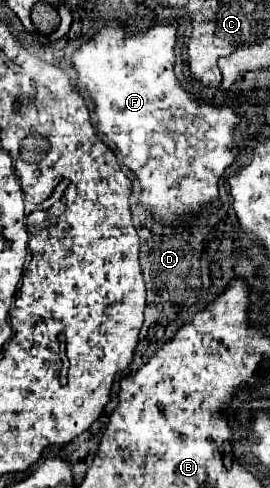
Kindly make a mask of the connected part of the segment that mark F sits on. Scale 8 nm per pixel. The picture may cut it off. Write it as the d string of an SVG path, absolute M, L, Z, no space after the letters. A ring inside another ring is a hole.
M109 23L89 43L85 43L75 55L73 65L79 71L79 87L85 87L95 101L97 125L119 149L123 163L137 175L141 183L139 203L147 215L175 221L183 213L201 211L209 203L217 201L217 181L225 167L235 159L233 127L239 121L229 107L215 109L201 101L195 101L175 79L175 25L155 25L145 33L131 35L123 27Z

